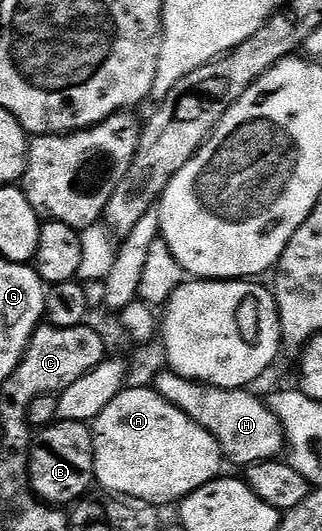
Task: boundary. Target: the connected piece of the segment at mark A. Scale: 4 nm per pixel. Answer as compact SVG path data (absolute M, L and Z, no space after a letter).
M126 387L121 393L115 395L106 407L103 408L102 413L91 422L93 431L93 476L96 484L102 485L106 489L106 494L116 495L121 499L132 499L137 503L144 503L154 507L162 507L161 505L169 505L172 503L179 503L188 493L194 493L199 487L203 487L208 481L217 480L219 474L222 472L221 461L223 462L223 454L219 443L208 433L203 427L199 427L199 423L195 423L183 411L179 411L179 407L175 407L171 403L167 403L167 399L163 399L157 394L156 388L149 387L149 389L132 389Z

